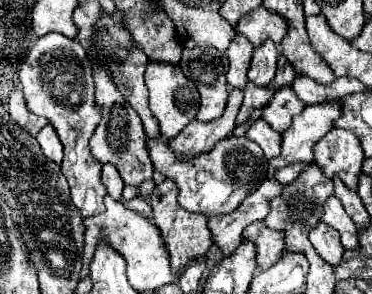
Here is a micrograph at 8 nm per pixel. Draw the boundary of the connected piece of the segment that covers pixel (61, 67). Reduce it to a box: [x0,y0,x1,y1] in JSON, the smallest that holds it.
[20,33,106,217]

